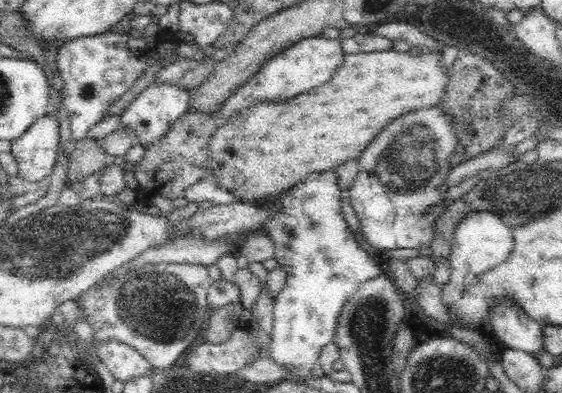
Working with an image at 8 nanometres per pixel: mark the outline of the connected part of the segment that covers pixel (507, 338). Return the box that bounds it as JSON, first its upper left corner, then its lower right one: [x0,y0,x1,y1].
[487,302,544,355]

